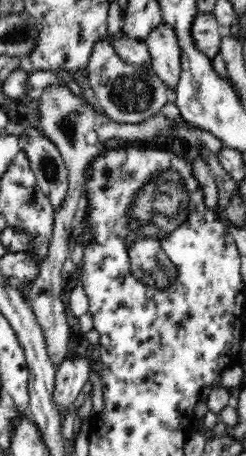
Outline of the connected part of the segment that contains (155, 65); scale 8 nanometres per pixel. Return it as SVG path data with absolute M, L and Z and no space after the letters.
M164 24L157 25L146 38L145 43L151 56L151 68L169 92L174 93L172 101L175 101L181 72L178 38L174 30Z

